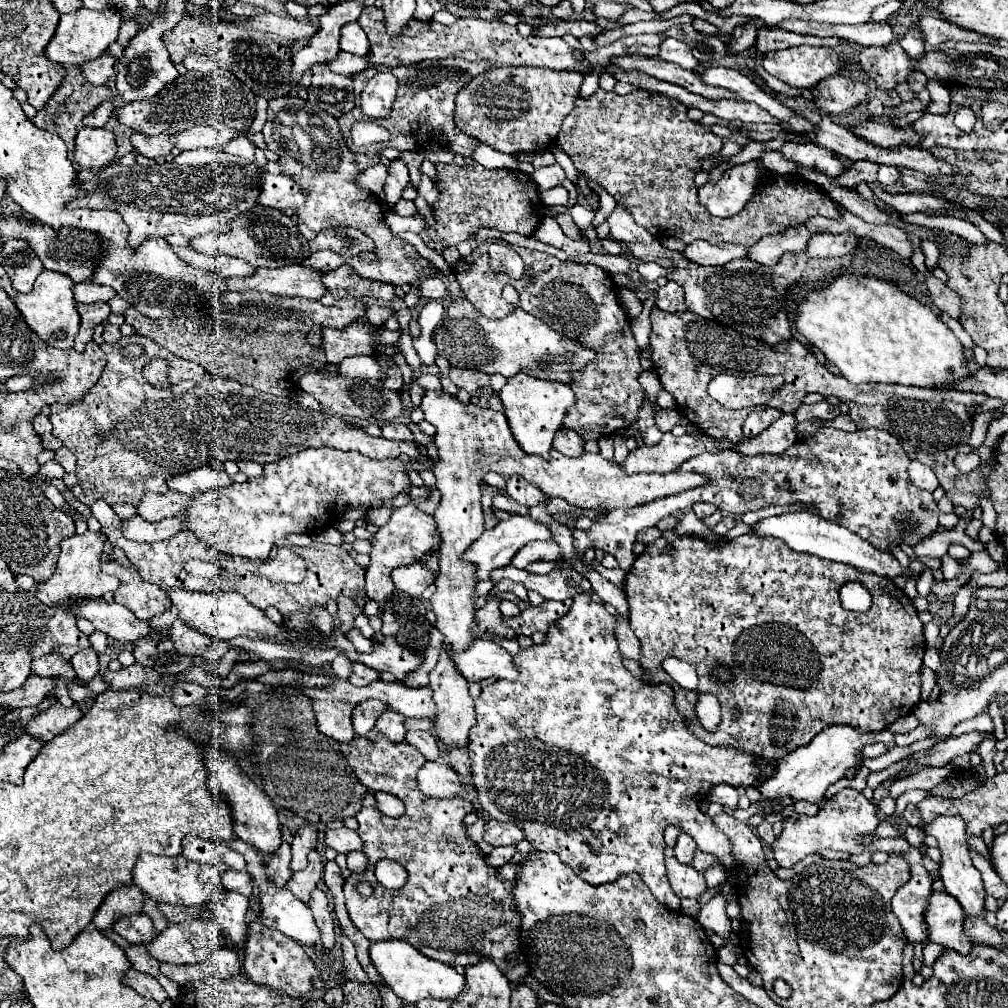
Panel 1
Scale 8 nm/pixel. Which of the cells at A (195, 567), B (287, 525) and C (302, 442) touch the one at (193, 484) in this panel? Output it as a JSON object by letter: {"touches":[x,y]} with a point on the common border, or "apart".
{"A":"apart","B":{"touches":[213,488]},"C":{"touches":[181,472]}}

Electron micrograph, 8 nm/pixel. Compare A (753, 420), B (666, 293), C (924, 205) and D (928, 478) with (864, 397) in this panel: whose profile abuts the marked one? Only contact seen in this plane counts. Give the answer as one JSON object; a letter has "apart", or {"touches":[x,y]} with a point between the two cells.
{"A":{"touches":[755,411]},"B":{"touches":[670,311]},"C":"apart","D":{"touches":[929,467]}}

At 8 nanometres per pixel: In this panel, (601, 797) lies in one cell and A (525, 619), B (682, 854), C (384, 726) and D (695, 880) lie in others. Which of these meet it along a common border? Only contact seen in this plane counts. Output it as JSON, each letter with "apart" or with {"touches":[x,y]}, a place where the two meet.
{"A":{"touches":[560,617]},"B":{"touches":[691,837]},"C":"apart","D":{"touches":[669,880]}}

